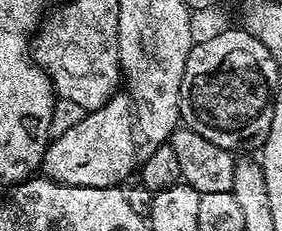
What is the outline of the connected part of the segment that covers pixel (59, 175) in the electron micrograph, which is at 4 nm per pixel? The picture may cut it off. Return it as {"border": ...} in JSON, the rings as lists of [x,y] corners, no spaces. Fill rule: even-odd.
{"border":[[[118,91],[107,103],[103,103],[103,107],[88,110],[85,118],[75,123],[71,131],[63,131],[63,135],[50,140],[49,148],[45,150],[43,173],[50,181],[64,185],[117,187],[128,182],[132,173],[134,176],[138,161],[137,139],[133,132],[133,103],[128,92]]]}

